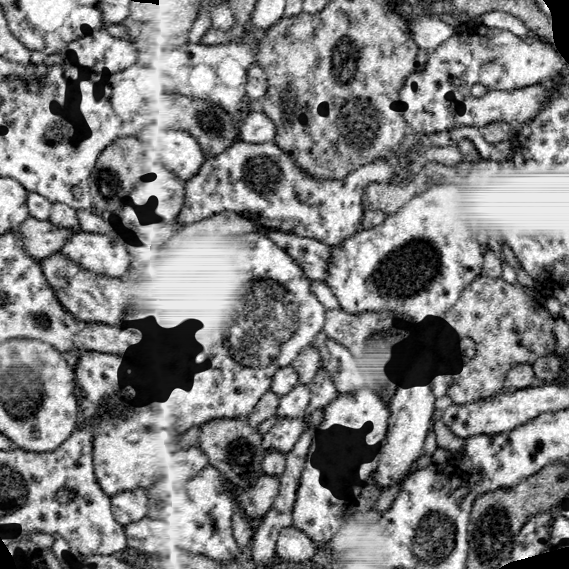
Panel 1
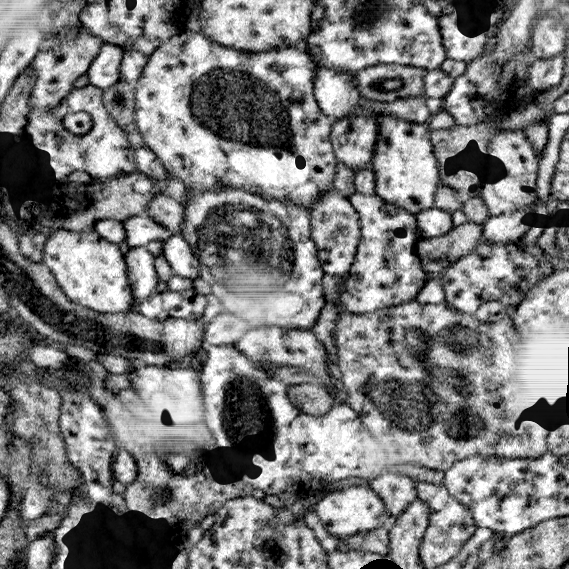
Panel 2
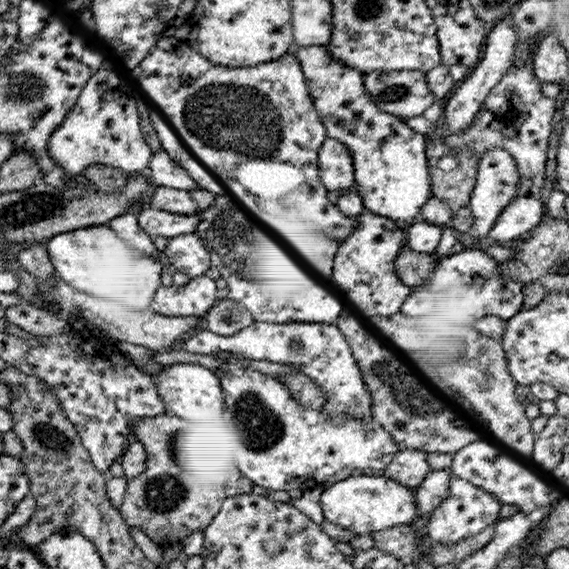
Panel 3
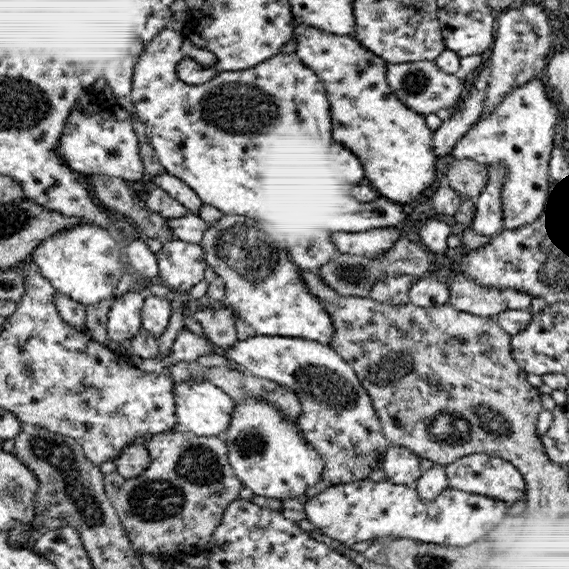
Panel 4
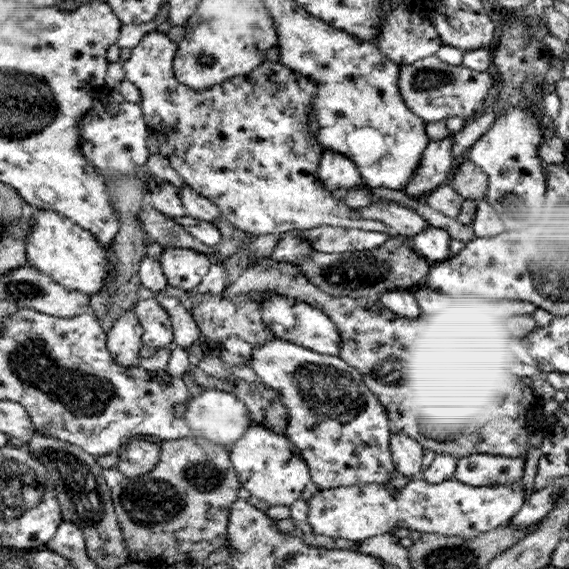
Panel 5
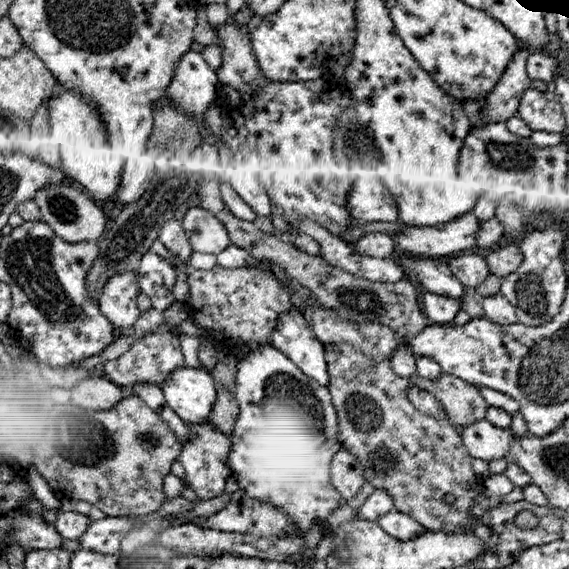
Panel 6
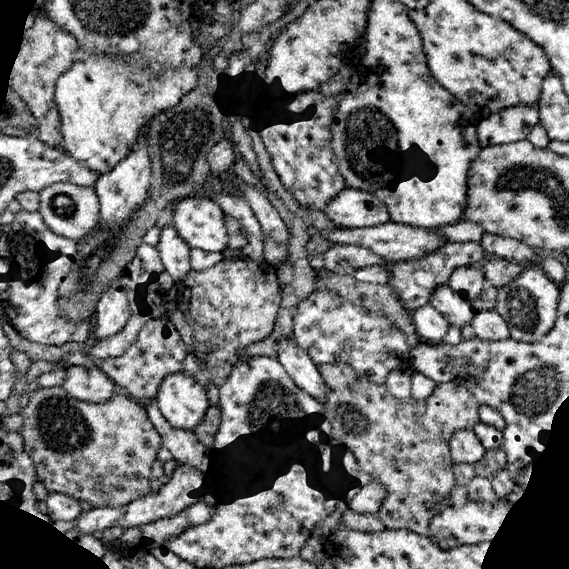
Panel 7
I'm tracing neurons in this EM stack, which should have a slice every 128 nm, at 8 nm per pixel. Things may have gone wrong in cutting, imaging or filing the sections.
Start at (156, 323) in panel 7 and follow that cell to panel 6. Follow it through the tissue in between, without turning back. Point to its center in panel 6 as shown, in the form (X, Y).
(152, 360)

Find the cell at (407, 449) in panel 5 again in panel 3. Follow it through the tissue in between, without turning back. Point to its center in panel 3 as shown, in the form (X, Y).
(410, 467)

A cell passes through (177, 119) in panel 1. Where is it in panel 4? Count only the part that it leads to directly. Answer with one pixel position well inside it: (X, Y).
(352, 276)

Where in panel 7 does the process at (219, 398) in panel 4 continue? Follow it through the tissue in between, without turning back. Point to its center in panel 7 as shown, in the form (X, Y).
(184, 401)

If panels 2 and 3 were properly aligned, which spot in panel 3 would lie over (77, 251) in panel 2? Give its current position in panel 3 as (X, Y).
(82, 245)

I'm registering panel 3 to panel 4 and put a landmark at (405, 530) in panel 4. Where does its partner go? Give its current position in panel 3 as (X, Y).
(414, 520)

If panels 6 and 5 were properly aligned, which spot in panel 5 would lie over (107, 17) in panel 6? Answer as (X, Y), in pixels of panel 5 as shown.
(26, 100)

